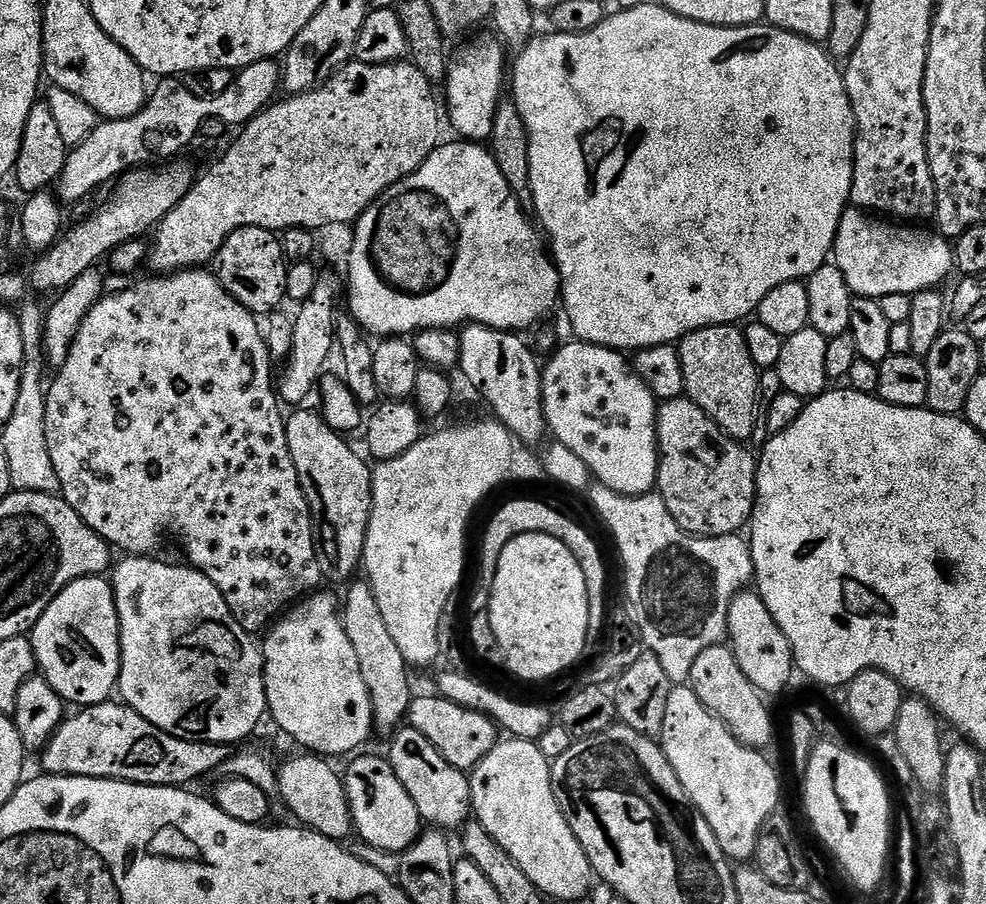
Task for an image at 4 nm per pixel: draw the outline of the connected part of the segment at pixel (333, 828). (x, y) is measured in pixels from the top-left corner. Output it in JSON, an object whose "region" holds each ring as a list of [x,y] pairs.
{"region":[[[300,754],[304,756],[296,756],[293,760],[288,760],[284,765],[279,765],[278,779],[280,781],[280,800],[285,804],[294,815],[297,816],[299,823],[306,828],[313,828],[316,832],[321,832],[326,838],[347,841],[347,836],[353,835],[352,815],[350,814],[350,806],[346,798],[346,790],[344,782],[339,771],[335,772],[331,768],[327,759],[321,758],[316,754]]]}

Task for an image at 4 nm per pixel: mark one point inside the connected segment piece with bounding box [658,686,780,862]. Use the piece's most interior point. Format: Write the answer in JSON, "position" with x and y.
{"position":[736,788]}

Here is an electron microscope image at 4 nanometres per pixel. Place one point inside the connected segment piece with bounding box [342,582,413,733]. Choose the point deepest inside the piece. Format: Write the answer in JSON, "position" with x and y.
{"position":[385,672]}

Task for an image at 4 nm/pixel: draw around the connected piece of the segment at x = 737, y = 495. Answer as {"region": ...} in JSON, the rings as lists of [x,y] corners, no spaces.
{"region":[[[687,395],[679,396],[673,400],[663,401],[656,409],[656,445],[660,451],[660,461],[658,462],[658,474],[656,475],[656,488],[658,494],[666,502],[666,510],[678,522],[678,526],[683,532],[688,532],[691,536],[734,536],[741,531],[740,527],[747,525],[752,518],[752,508],[756,505],[756,465],[757,457],[747,452],[745,445],[741,441],[734,440],[726,435],[724,431],[711,418],[700,409]]]}

